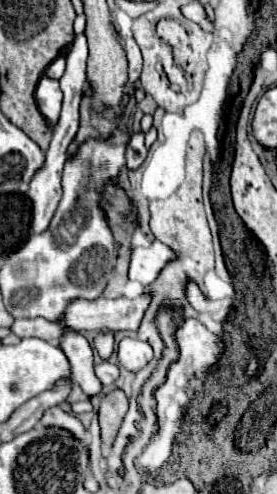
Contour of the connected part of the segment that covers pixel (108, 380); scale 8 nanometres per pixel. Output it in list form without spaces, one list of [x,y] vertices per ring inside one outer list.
[[[103,361],[103,363],[95,365],[95,373],[97,373],[97,377],[99,377],[99,381],[103,385],[111,385],[119,377],[119,367],[113,365],[113,363],[109,363],[109,361]]]

